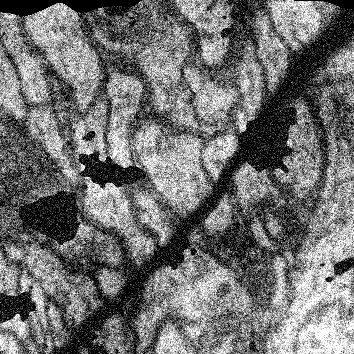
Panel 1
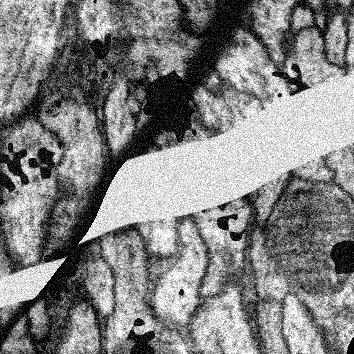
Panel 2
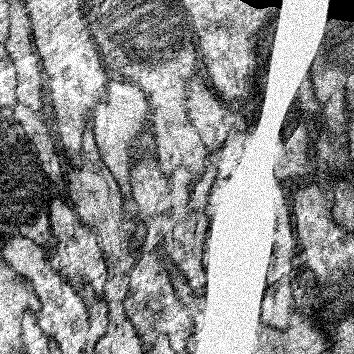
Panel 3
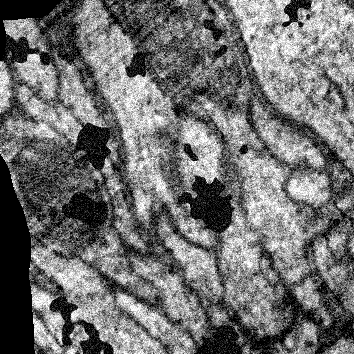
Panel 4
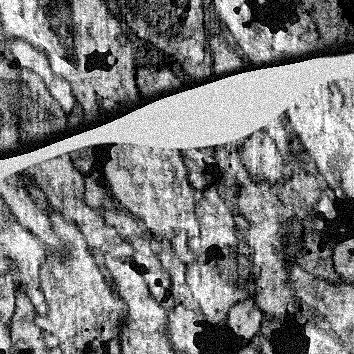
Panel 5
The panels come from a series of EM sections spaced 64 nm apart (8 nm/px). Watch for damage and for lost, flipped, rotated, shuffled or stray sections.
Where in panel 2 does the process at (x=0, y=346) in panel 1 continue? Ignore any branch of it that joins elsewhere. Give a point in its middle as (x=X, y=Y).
(x=334, y=39)

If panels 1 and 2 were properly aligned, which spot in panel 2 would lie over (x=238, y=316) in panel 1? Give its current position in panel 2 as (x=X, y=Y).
(x=101, y=16)

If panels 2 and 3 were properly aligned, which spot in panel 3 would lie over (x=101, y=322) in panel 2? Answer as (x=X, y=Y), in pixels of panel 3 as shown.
(x=195, y=61)

